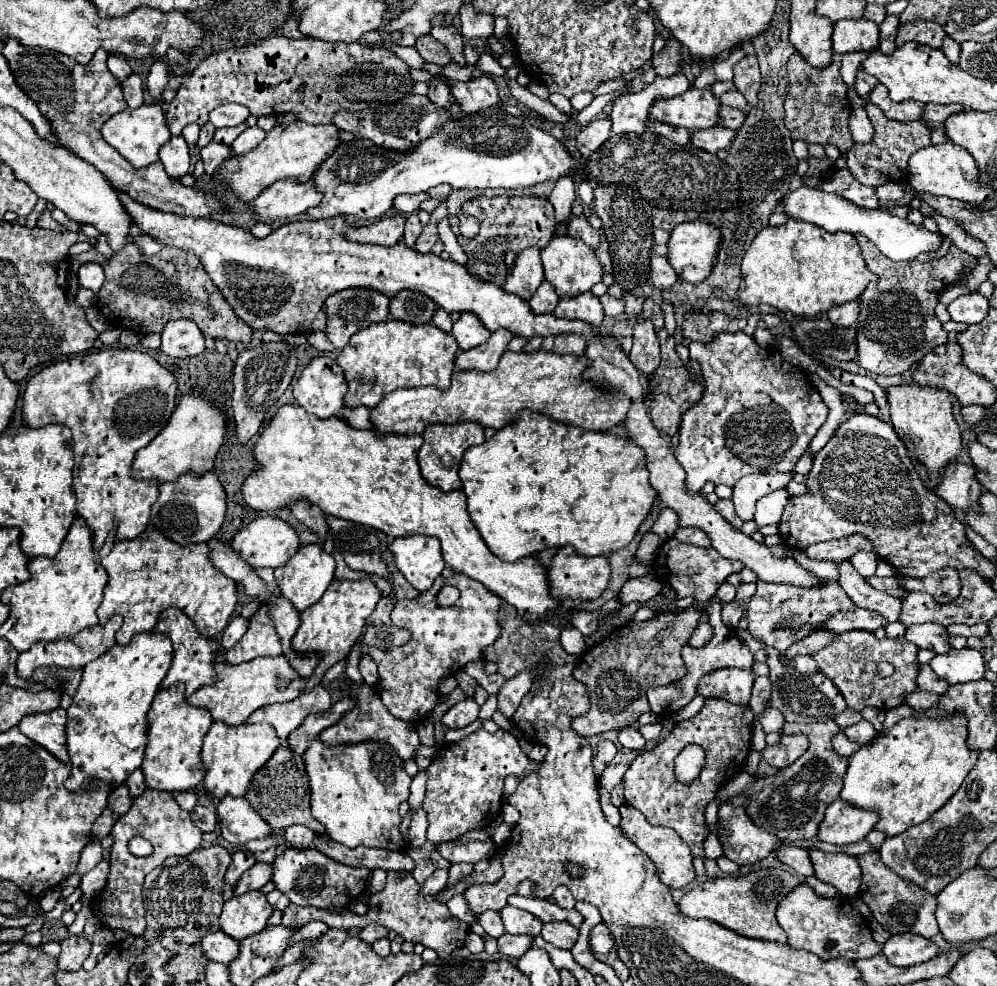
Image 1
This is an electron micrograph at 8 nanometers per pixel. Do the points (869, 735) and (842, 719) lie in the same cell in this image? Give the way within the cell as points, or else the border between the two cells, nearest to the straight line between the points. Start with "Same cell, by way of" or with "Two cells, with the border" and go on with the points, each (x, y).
Two cells, with the border (844, 732), (844, 730), (847, 729), (847, 727), (852, 727), (853, 725), (856, 725), (859, 721), (861, 721), (862, 718)

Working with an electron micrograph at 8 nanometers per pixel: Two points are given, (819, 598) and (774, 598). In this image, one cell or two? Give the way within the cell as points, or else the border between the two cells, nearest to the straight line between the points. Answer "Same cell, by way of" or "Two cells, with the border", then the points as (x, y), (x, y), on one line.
Same cell, by way of (806, 593)

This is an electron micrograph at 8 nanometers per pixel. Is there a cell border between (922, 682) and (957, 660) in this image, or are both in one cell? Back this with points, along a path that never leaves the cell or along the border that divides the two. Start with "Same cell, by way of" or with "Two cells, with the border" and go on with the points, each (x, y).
Two cells, with the border (929, 664), (929, 667), (931, 667), (931, 669), (933, 669), (933, 671), (941, 679), (945, 679), (945, 681), (947, 681), (947, 683), (949, 684)

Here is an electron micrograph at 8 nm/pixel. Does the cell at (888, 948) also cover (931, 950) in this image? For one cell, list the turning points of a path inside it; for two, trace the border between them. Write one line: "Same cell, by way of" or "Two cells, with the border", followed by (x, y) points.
Same cell, by way of (894, 945), (913, 952)

